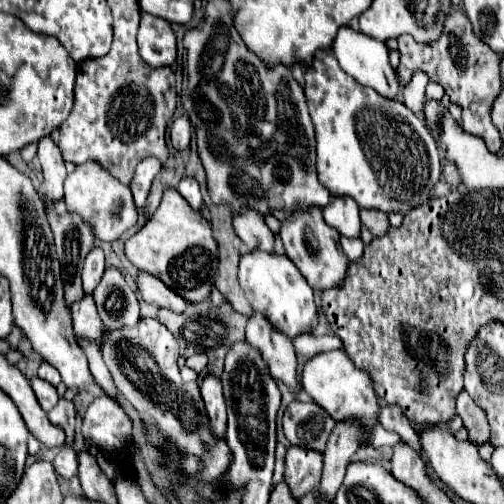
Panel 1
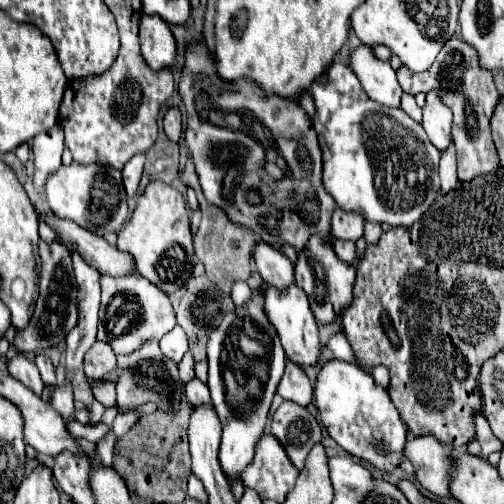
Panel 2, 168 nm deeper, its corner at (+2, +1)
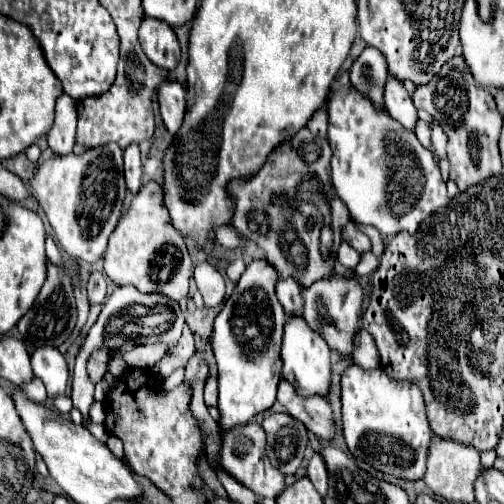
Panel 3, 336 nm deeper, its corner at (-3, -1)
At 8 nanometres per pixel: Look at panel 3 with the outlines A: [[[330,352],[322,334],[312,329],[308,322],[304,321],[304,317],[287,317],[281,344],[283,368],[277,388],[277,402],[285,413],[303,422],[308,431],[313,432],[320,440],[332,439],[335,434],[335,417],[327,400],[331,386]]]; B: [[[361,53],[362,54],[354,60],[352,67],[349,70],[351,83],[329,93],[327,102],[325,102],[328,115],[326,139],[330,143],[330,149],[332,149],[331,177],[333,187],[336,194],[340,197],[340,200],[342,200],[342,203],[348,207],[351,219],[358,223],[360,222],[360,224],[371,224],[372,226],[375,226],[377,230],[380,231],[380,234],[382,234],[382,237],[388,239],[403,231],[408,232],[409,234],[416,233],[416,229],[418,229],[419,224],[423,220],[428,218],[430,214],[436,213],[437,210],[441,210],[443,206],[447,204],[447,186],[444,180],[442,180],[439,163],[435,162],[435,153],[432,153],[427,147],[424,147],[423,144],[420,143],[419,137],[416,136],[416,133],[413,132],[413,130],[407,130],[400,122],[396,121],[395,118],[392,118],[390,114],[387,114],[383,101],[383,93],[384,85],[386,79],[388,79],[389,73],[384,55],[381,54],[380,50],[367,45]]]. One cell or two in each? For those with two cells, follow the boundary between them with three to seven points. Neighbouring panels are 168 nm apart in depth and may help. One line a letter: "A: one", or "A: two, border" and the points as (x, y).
A: two, border (281, 377), (287, 379), (304, 396), (318, 394), (326, 397)
B: two, border (350, 84), (365, 93), (378, 107), (384, 109)

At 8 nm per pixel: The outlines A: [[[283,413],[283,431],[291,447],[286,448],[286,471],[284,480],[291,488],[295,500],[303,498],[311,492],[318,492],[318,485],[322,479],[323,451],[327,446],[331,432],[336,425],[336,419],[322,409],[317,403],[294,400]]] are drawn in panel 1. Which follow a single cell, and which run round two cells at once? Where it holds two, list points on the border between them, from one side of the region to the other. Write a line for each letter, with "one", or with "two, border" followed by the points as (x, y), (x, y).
A: two, border (291, 446), (297, 445), (322, 451)

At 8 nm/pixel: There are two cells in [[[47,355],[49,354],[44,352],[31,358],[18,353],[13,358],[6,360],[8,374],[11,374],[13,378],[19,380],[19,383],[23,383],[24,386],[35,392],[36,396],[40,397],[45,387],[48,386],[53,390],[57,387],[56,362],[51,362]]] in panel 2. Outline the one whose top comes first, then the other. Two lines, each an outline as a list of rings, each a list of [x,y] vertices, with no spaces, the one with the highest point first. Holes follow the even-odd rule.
[[[47,352],[39,353],[34,355],[33,361],[35,366],[39,369],[41,379],[43,379],[44,386],[48,386],[51,389],[56,389],[57,387],[57,378],[55,376],[56,373],[56,362],[51,362],[49,358],[47,358]]]
[[[18,353],[13,358],[8,358],[6,362],[8,374],[35,392],[36,396],[42,395],[41,393],[46,386],[43,384],[43,379],[41,379],[39,369],[35,366],[33,358]]]

